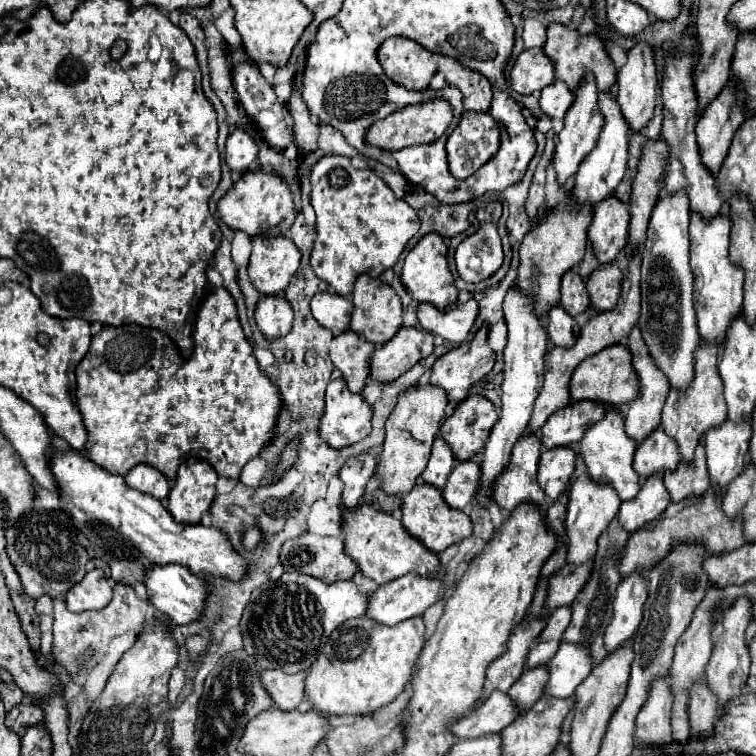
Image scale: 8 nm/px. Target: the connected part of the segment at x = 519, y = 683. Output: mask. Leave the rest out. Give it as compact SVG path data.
M536 666L532 670L524 670L522 676L510 686L508 696L514 700L518 710L528 710L542 694L548 682L548 668Z

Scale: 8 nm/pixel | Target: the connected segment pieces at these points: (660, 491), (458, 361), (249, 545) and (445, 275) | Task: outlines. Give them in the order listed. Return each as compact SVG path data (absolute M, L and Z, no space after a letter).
M652 474L652 478L644 480L640 492L632 500L622 502L618 520L624 526L624 530L634 532L640 526L644 526L648 520L658 518L668 504L670 504L670 494L662 482L662 476Z
M484 324L470 342L460 344L458 348L446 352L444 356L440 356L434 366L432 366L432 376L430 376L430 384L432 386L440 386L446 390L448 400L454 402L462 402L468 396L468 390L472 384L476 384L478 380L482 380L494 366L496 362L496 352L488 346L488 326Z
M250 528L246 534L244 534L244 546L246 546L246 550L254 550L256 546L258 546L258 542L262 540L262 534L260 534L260 530L258 528Z
M428 234L424 236L406 256L404 266L402 266L402 284L406 286L406 290L412 294L412 298L416 298L418 302L428 302L440 310L444 310L446 306L454 304L458 300L458 288L454 286L454 278L448 270L448 262L446 262L446 252L448 246L444 242L444 238L440 238L440 234Z

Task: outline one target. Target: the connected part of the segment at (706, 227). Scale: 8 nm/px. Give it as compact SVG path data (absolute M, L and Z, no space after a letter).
M698 212L690 214L690 264L694 272L694 308L698 316L698 330L706 342L720 344L732 318L742 310L744 270L728 256L730 248L730 218L716 214L706 220Z

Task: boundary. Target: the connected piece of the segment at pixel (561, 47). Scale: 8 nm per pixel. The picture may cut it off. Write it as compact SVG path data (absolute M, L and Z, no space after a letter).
M548 24L548 40L542 46L544 54L554 62L554 74L562 80L570 90L576 90L584 74L592 72L596 76L600 90L610 90L616 84L616 66L608 56L604 42L596 34L580 34L578 30L570 30L564 24Z

